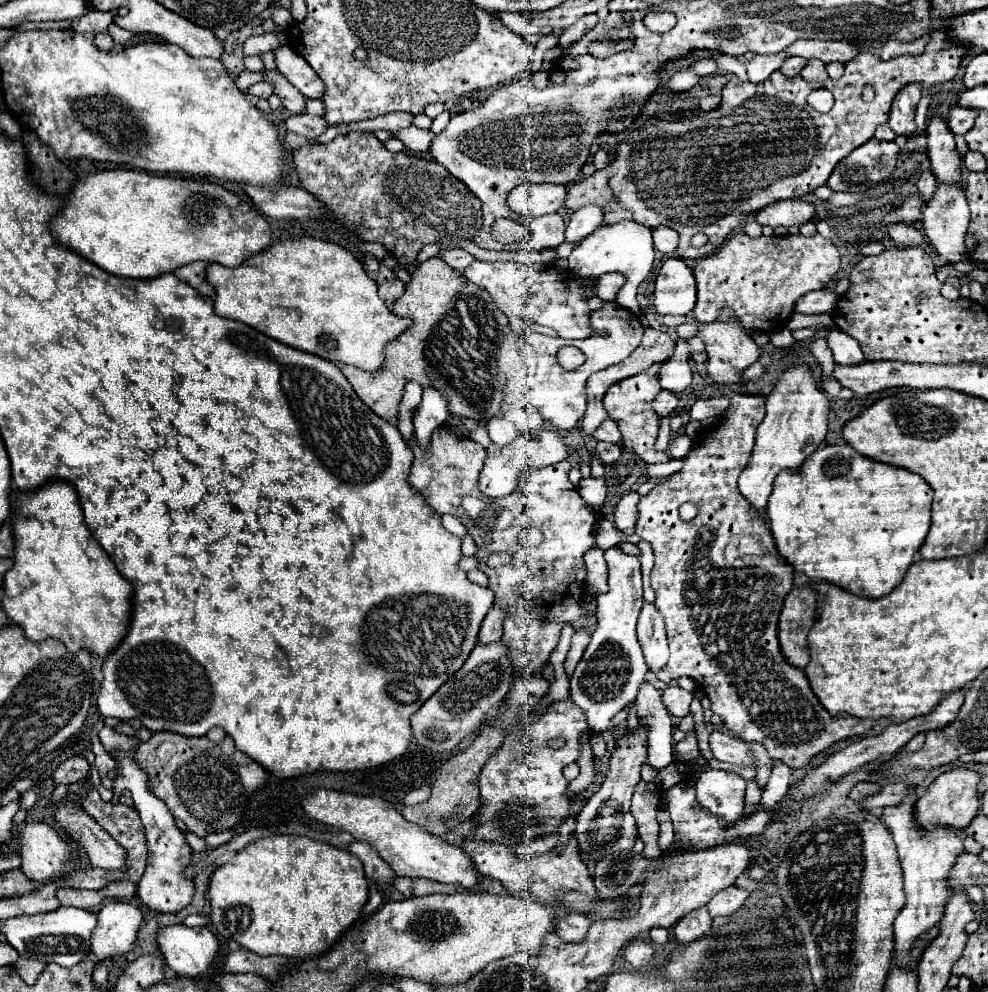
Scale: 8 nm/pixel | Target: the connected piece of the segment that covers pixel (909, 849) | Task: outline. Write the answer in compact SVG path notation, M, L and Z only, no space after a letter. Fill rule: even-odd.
M916 789L910 791L910 797L896 807L884 807L882 809L882 821L890 827L892 839L898 845L900 865L904 869L904 893L906 893L906 907L900 911L894 923L894 963L900 969L914 969L928 947L928 943L920 941L924 933L928 933L932 927L940 923L944 917L944 907L948 899L952 897L950 889L950 871L958 859L958 855L966 853L960 833L934 829L930 833L924 833L918 829L914 821L914 801L918 799Z

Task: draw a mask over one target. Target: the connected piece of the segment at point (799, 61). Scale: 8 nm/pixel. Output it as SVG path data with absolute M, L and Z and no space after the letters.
M790 57L790 59L782 65L780 71L786 73L786 75L798 75L806 65L808 65L806 59L802 59L802 57Z

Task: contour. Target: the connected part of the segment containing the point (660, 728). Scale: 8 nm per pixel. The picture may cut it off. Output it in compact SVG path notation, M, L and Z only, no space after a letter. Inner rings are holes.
M642 683L638 691L638 717L646 719L648 727L648 765L660 771L672 763L672 717L662 705L662 693L650 683Z

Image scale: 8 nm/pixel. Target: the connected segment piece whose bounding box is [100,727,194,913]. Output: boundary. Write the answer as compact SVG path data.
M104 727L100 731L100 741L110 753L110 749L118 749L118 771L120 775L114 779L114 795L120 797L124 789L132 793L134 807L140 813L142 825L146 829L146 841L148 841L148 867L142 875L142 881L138 883L138 897L142 903L146 903L150 909L158 913L176 913L184 909L192 897L194 897L194 879L184 875L184 869L192 865L192 847L186 843L184 833L176 827L176 821L172 813L166 809L166 803L160 801L154 793L148 789L148 777L140 769L140 765L134 761L134 747L138 745L138 739L122 735L110 727Z

